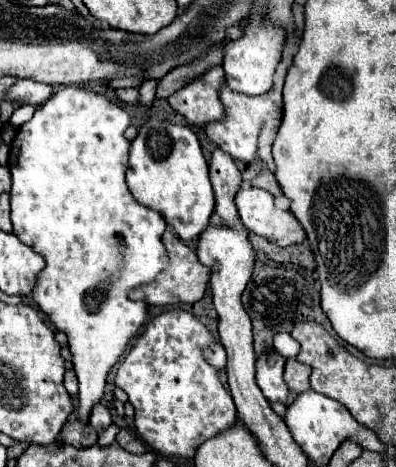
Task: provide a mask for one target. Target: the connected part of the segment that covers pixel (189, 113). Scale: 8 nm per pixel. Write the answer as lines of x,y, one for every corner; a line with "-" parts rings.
214,66
194,82
174,92
168,102
190,126
206,126
208,122
224,120
224,104
220,100
222,84
224,72
220,66

